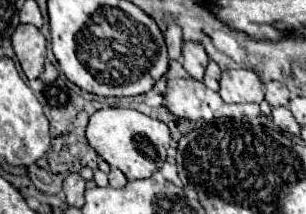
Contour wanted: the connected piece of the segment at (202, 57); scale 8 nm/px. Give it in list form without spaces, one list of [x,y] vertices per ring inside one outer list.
[[[185,42],[183,44],[183,66],[195,80],[203,80],[209,56],[201,42]]]

